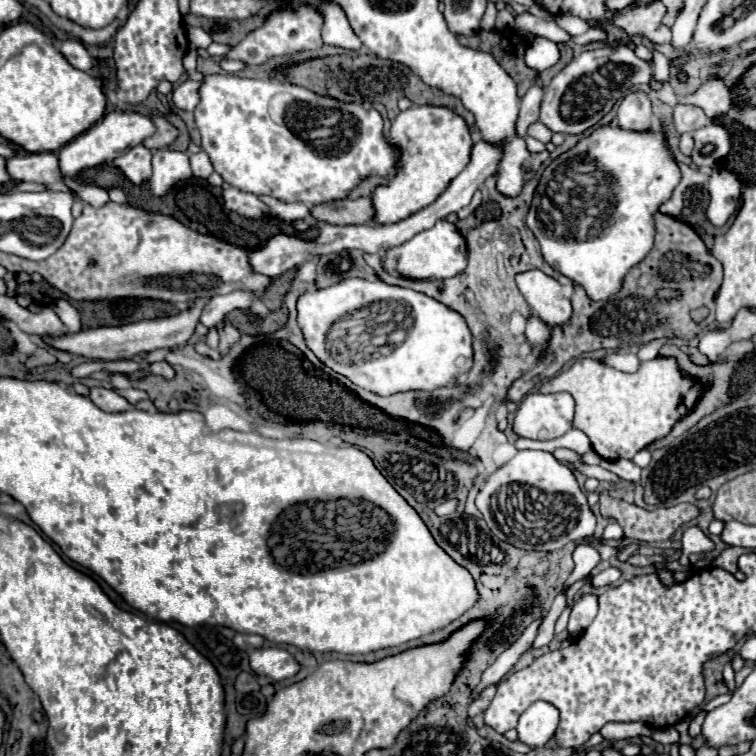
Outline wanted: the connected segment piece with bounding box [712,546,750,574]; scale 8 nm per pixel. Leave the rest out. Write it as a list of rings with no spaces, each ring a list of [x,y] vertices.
[[[732,546],[732,548],[726,548],[720,556],[716,556],[716,558],[712,560],[712,564],[734,574],[736,568],[738,568],[738,556],[744,554],[744,552],[750,552],[750,548],[734,548],[734,546]]]

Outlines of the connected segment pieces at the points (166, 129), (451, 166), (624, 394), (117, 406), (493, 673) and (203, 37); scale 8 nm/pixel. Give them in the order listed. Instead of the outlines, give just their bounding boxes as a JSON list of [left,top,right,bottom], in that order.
[[144,116,180,150],[372,106,472,224],[540,356,704,460],[90,388,132,412],[470,620,540,700],[187,27,212,50]]

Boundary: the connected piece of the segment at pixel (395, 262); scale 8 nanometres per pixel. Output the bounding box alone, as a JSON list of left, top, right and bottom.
[384,220,468,280]

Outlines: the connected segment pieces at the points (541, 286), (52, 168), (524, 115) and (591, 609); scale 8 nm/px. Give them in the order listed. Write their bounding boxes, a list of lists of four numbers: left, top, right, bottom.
[[516,270,572,330],[8,152,72,192],[516,82,544,136],[567,594,598,633]]

